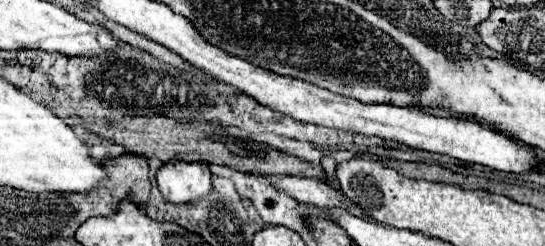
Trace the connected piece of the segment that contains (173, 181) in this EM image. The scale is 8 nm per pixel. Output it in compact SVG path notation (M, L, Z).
M171 160L157 170L157 184L169 202L187 204L211 190L211 172L201 162Z

